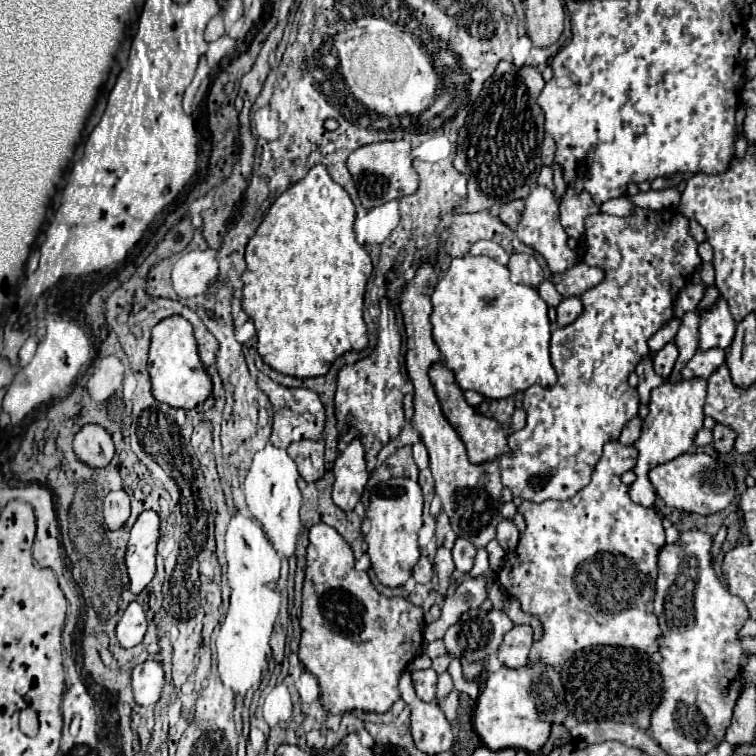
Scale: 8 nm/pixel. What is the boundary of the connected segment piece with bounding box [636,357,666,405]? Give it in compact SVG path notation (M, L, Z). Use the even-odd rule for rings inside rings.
M644 357L644 359L640 361L640 365L636 367L636 375L638 375L638 379L640 379L640 383L638 383L640 401L642 401L644 405L648 405L650 391L652 391L654 387L662 385L666 379L660 377L660 375L656 375L656 371L654 371L654 367L652 367L652 363L650 363L650 357Z

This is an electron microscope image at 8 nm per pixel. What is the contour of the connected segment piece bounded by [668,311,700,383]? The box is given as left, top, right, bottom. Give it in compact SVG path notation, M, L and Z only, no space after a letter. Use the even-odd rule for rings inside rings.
M696 311L686 313L682 317L682 325L680 325L676 337L674 337L674 343L678 345L680 355L674 363L674 369L672 369L670 377L668 377L670 383L678 383L682 379L680 371L682 371L684 363L688 363L688 359L692 359L692 355L698 349L698 325L700 325L700 315L696 315Z

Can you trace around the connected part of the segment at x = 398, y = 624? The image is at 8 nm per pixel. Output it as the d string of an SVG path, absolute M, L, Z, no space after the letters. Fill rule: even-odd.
M326 523L310 529L310 545L306 551L306 579L302 593L302 639L300 663L320 683L320 703L330 713L346 711L372 711L386 713L398 699L398 679L406 667L422 653L424 643L424 609L412 605L404 597L384 597L372 585L368 573L356 571L354 555L340 533Z

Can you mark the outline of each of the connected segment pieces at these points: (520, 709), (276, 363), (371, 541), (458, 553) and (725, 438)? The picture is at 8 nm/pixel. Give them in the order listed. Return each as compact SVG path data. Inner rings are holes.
M526 663L520 669L508 669L508 667L500 667L496 673L490 673L486 679L486 685L482 689L482 693L478 695L476 701L476 709L474 709L474 729L478 731L478 735L482 737L484 745L492 751L498 749L524 749L528 753L538 753L542 749L542 745L548 741L550 735L550 721L544 721L544 713L538 711L538 703L536 703L536 693L534 693L534 683L542 679L542 665L540 663Z
M322 165L284 191L260 223L246 247L248 269L242 275L242 309L256 325L258 353L266 365L290 377L320 377L328 373L326 363L348 351L362 351L368 345L368 331L362 319L364 291L372 273L372 261L354 237L354 205L348 193L332 181Z
M394 477L380 483L370 495L370 531L366 535L368 555L372 569L380 583L388 587L400 587L412 575L414 565L420 559L418 529L422 527L422 489L418 483L406 477Z
M458 537L456 543L454 543L454 547L452 547L452 557L454 557L456 569L462 571L462 573L468 573L472 569L474 555L476 555L476 547L468 539Z
M716 423L716 427L714 427L714 441L712 441L716 453L728 453L728 451L732 451L734 441L736 441L736 431L730 429L728 425Z

